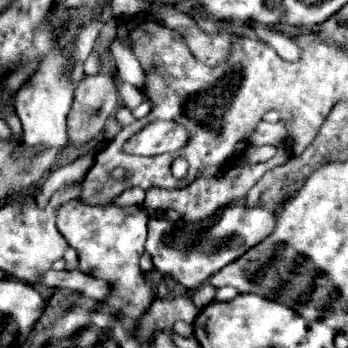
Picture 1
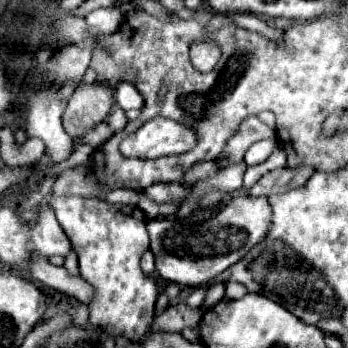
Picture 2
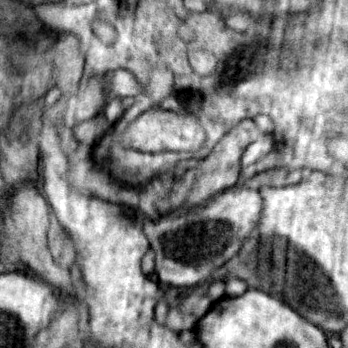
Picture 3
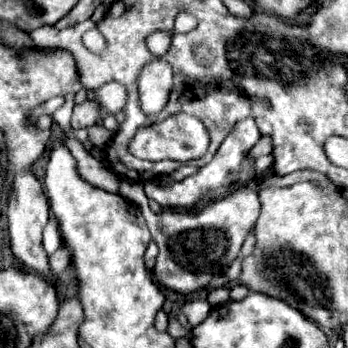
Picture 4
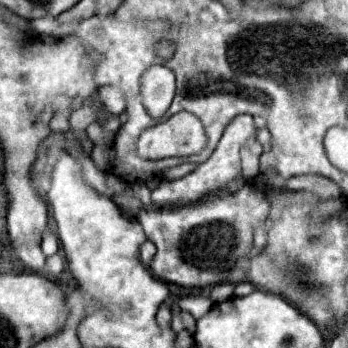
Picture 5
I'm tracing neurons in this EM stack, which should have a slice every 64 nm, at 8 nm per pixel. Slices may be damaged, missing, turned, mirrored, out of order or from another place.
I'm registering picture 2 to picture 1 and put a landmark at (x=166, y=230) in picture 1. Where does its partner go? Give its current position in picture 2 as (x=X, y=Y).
(x=169, y=232)

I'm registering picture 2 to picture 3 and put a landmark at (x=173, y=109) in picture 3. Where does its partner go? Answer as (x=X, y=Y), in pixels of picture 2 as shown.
(x=174, y=116)

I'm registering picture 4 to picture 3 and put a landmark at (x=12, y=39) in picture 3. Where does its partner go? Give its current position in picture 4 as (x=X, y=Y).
(x=12, y=60)

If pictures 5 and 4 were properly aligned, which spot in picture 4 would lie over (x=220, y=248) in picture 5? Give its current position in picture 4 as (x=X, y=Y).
(x=213, y=254)

